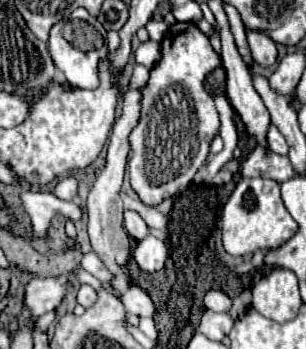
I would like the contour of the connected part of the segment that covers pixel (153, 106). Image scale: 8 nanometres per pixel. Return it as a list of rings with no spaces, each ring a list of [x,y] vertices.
[[[196,24],[170,26],[162,40],[162,56],[152,68],[148,90],[144,90],[144,114],[132,130],[128,174],[134,192],[148,206],[158,206],[188,186],[196,170],[206,162],[212,138],[218,134],[220,118],[212,94],[206,90],[206,76],[220,66],[210,40]]]

